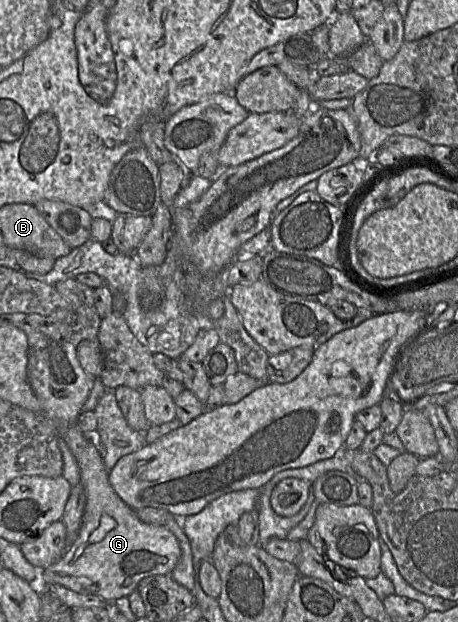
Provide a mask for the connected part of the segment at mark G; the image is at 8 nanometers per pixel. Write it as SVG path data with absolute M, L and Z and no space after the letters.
M54 421L60 438L65 441L78 463L86 505L76 539L67 546L56 563L41 570L43 580L112 603L132 594L146 577L171 574L181 557L176 536L164 526L141 521L135 510L117 495L109 483L100 452L76 423Z

